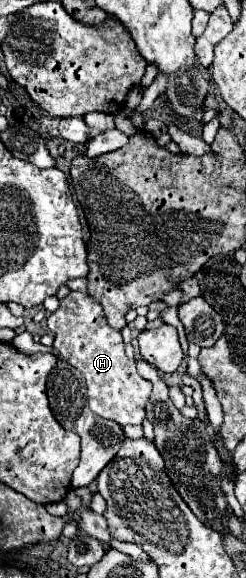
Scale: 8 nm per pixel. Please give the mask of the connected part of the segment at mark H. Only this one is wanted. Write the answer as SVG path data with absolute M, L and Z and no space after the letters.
M69 292L63 300L59 300L59 308L47 318L47 328L55 334L53 348L59 350L61 358L67 360L73 368L77 368L85 376L87 392L89 392L89 408L103 418L119 422L121 426L141 424L145 418L145 404L147 404L149 394L151 394L151 382L143 380L135 368L135 360L127 358L121 332L107 324L107 318L103 314L101 304L95 298L91 298L89 294Z

